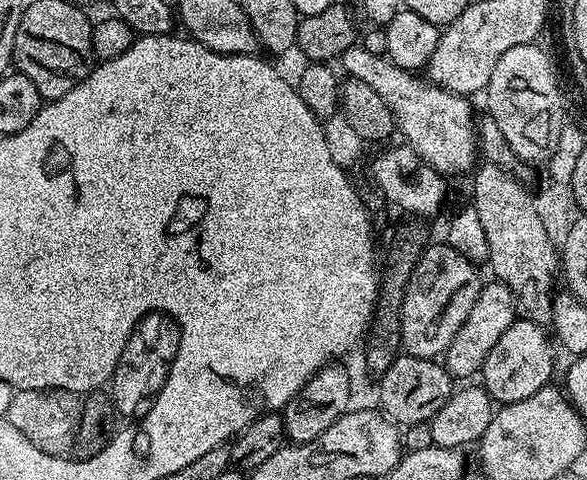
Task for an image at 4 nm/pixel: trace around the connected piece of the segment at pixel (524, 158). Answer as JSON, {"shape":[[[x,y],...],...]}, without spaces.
{"shape":[[[537,44],[516,45],[507,49],[494,66],[494,73],[486,88],[487,114],[494,117],[502,137],[510,145],[521,164],[547,164],[558,148],[559,135],[566,124],[564,99],[560,96],[560,83],[556,80],[556,67],[544,51],[536,51]]]}

